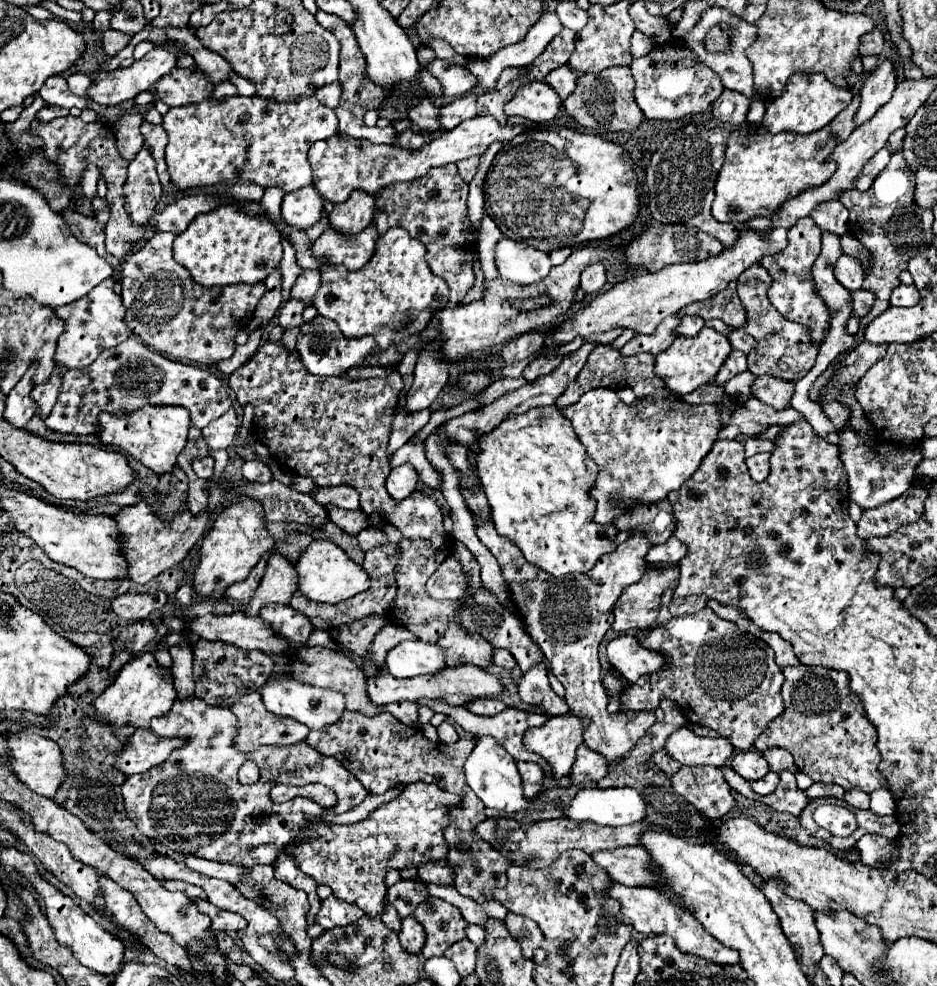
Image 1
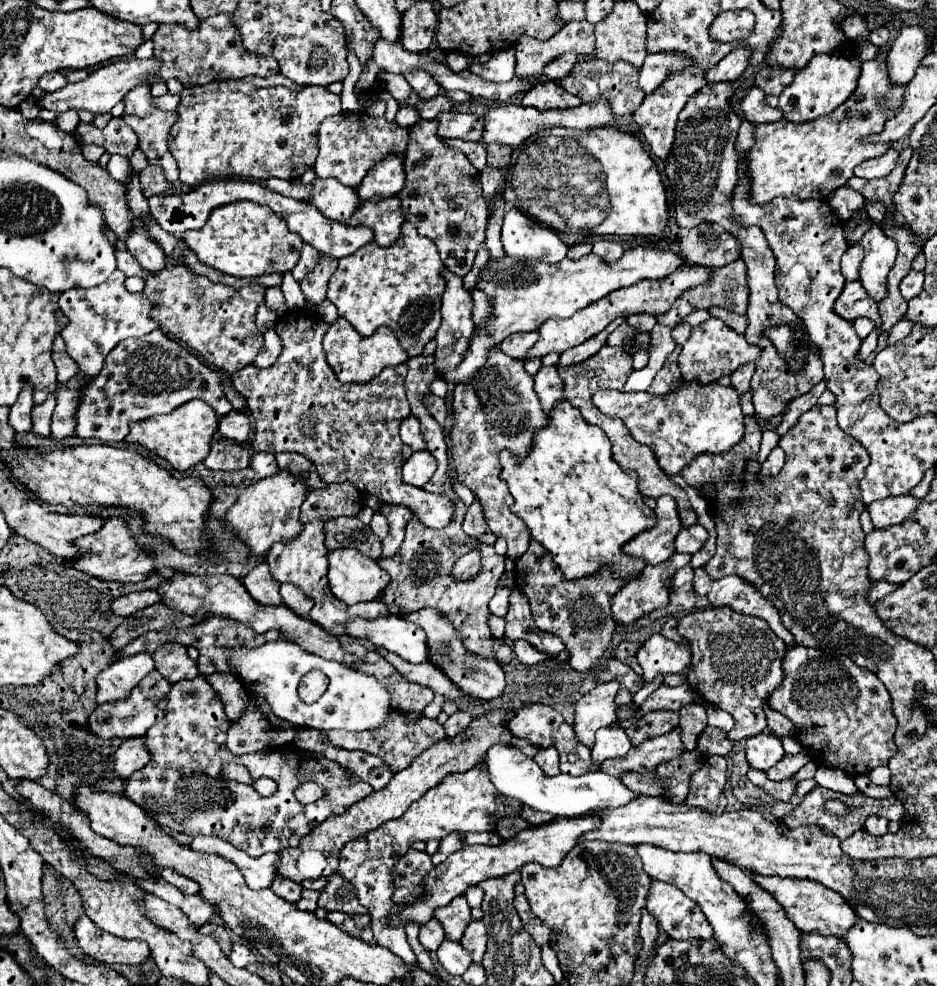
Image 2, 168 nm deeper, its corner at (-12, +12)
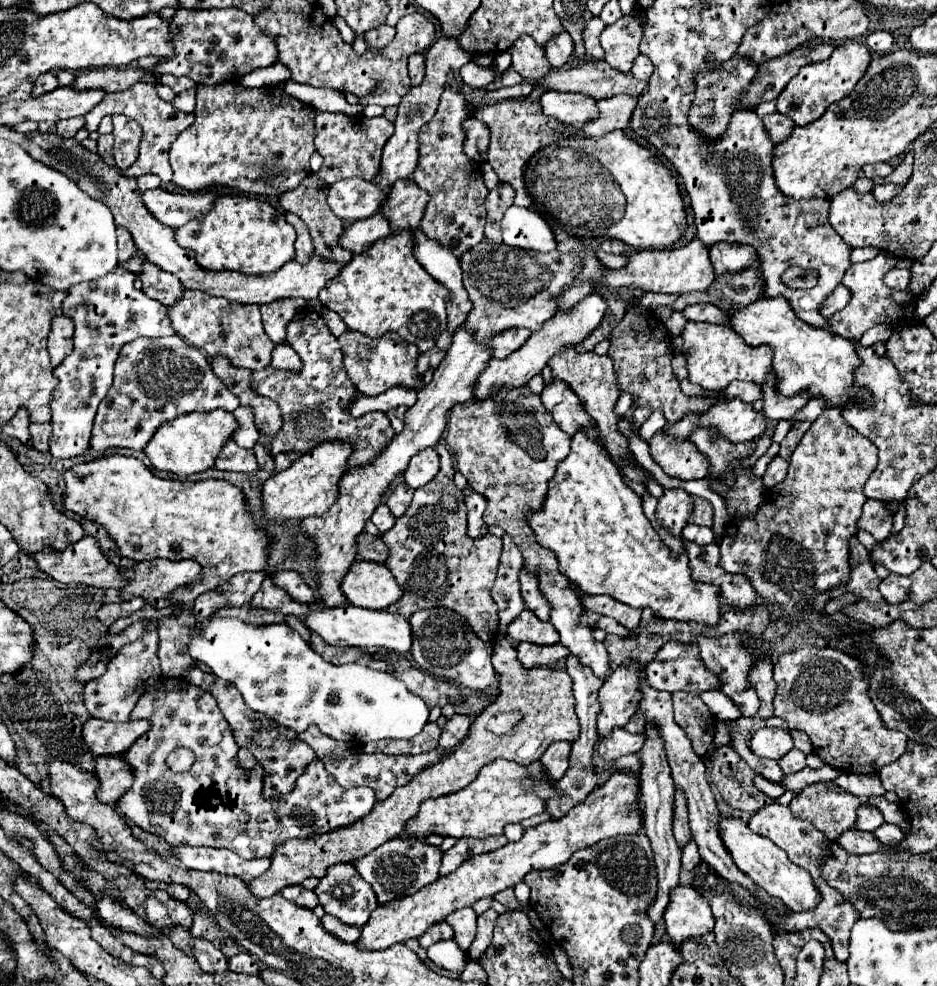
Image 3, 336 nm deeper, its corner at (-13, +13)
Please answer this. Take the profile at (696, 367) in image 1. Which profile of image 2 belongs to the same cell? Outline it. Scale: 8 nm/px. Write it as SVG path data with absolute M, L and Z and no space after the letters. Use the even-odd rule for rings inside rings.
M710 317L708 321L692 327L690 339L686 341L686 345L682 347L682 353L678 357L678 367L680 367L682 379L686 383L696 381L700 385L708 385L708 383L718 381L724 375L732 375L736 369L740 369L748 361L756 361L758 357L760 357L758 345L750 345L744 335L728 329L728 325L724 325L724 321Z

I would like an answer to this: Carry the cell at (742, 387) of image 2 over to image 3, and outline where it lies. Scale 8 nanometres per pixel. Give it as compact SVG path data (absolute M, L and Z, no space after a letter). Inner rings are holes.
M733 382L725 388L725 396L727 398L739 398L743 402L753 402L761 398L761 386L757 386L755 382Z

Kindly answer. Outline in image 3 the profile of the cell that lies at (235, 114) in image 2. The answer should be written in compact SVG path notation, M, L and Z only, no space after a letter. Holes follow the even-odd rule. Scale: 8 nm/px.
M221 82L221 84L215 84L215 86L197 84L197 106L195 106L193 116L195 116L195 122L175 138L175 142L171 144L171 150L169 150L169 162L171 162L171 168L173 168L173 184L177 184L179 188L199 192L199 190L205 190L205 188L211 188L211 186L229 186L229 188L235 188L235 190L241 190L241 192L247 192L247 194L279 196L281 192L287 192L287 190L295 188L311 172L309 170L309 158L315 152L315 146L313 146L315 108L311 104L305 104L305 102L285 94L279 88L245 88L239 82Z

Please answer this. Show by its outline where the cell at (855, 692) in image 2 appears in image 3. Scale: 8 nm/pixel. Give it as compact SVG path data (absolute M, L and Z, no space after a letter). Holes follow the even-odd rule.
M801 646L793 652L787 652L779 656L775 670L773 670L775 682L777 682L777 694L775 694L775 716L783 718L787 726L793 730L801 730L811 738L815 754L829 766L851 772L851 774L875 774L885 764L895 762L905 752L905 734L899 730L889 730L881 716L877 714L877 708L873 706L869 698L869 682L871 674L863 668L861 660L833 650L833 648L817 648L817 646Z

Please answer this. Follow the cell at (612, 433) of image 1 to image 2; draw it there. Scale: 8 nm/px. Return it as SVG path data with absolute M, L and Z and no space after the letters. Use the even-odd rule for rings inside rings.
M682 383L676 393L662 397L602 389L594 395L594 403L604 415L622 419L636 441L652 447L658 457L658 465L666 473L680 473L684 465L688 465L704 451L728 451L744 437L744 415L740 411L740 397L736 389L722 387L718 383Z

